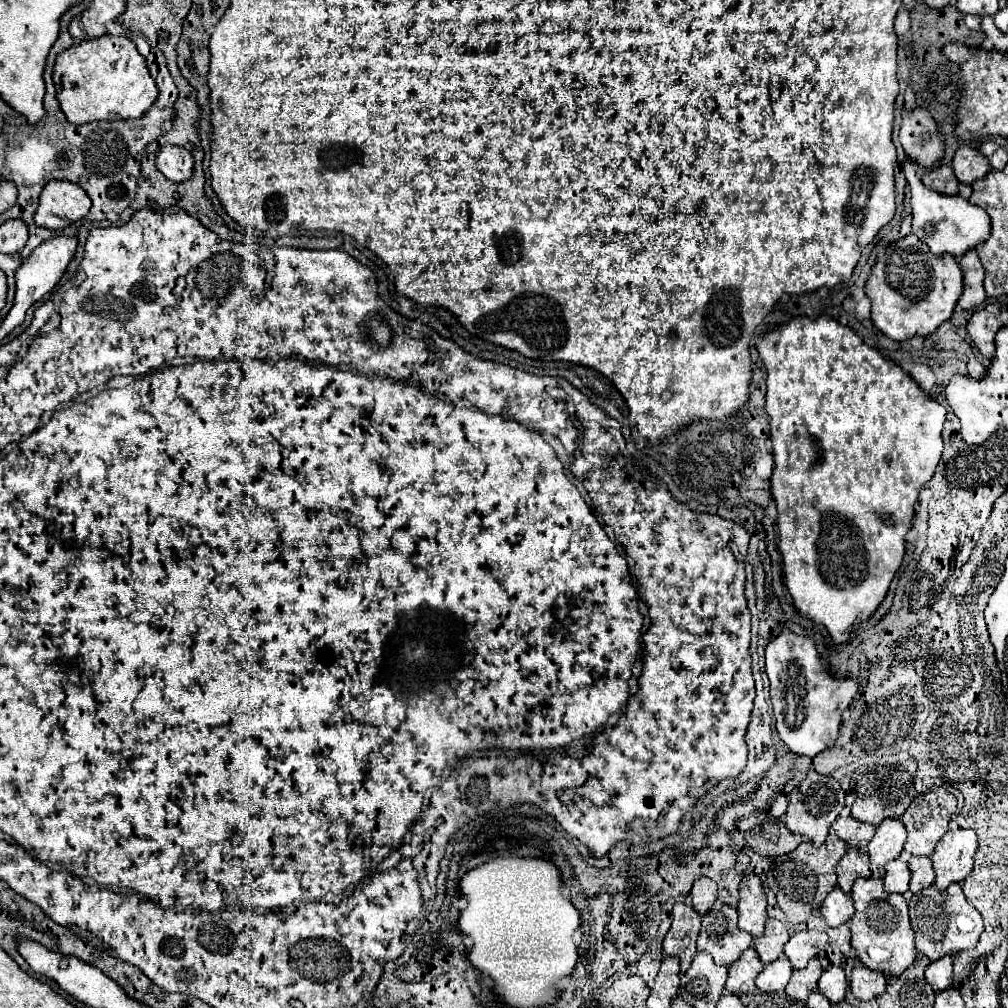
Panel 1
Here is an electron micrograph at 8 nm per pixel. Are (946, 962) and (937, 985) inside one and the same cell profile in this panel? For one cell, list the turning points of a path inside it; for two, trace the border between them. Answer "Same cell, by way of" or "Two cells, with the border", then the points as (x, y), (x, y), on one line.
Same cell, by way of (941, 974)

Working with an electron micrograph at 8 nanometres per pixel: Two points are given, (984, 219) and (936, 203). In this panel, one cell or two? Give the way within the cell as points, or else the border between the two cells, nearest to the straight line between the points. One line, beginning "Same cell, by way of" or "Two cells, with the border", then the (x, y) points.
Same cell, by way of (946, 205)

